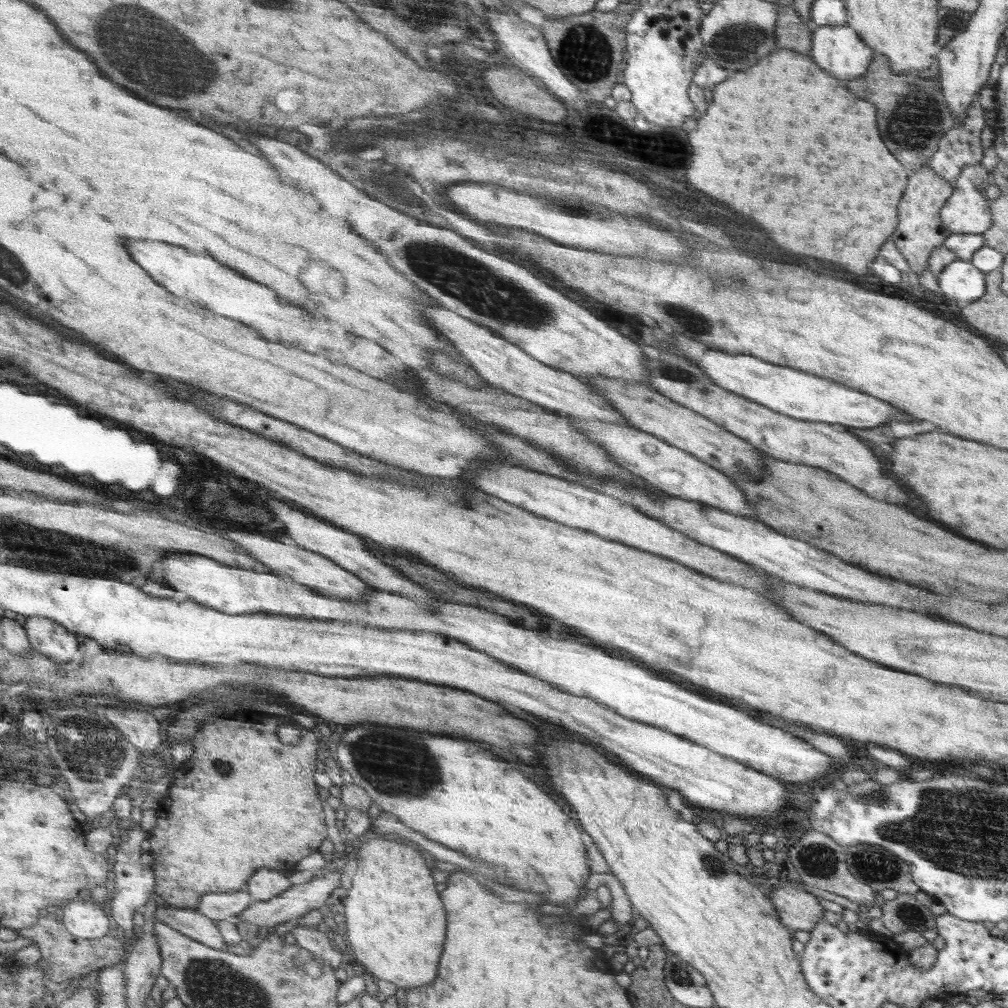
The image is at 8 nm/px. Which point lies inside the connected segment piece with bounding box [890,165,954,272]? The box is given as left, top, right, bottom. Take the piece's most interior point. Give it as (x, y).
(923, 231)

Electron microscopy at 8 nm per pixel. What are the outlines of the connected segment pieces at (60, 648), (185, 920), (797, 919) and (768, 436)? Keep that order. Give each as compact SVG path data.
M30 616L26 628L35 650L39 650L57 664L76 662L80 640L77 633L47 616Z
M164 906L156 911L158 920L170 925L178 932L201 941L211 948L227 951L226 938L213 918L204 915L199 909Z
M793 884L772 886L770 900L777 910L778 918L794 931L809 932L824 918L825 908L822 900L801 890Z
M663 350L659 359L645 355L645 365L651 374L645 380L646 384L662 396L669 398L677 404L693 409L701 416L708 417L722 428L749 441L757 449L774 456L774 459L786 460L794 464L810 464L814 468L824 468L828 472L834 472L836 476L842 476L848 484L854 484L856 488L862 488L862 492L870 492L876 500L884 500L890 504L908 504L908 490L902 488L892 476L888 476L880 464L880 460L874 456L874 452L862 444L856 436L848 432L836 432L830 424L822 422L804 422L804 420L776 412L765 405L750 401L740 394L734 394L726 389L718 387L713 380L693 361L684 358L684 355L670 353Z

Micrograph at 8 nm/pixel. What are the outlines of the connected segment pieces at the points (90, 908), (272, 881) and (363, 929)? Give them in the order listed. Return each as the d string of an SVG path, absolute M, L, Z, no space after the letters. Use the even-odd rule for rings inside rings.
M77 899L76 901L69 902L63 906L64 915L62 919L67 924L70 932L77 938L84 940L94 940L104 938L109 935L110 932L110 916L108 912L104 910L104 903L96 902L95 900L89 899Z
M268 868L258 869L249 879L244 890L250 894L255 902L268 901L274 899L282 892L288 891L290 882L284 874Z
M366 836L364 837L364 844L360 847L360 852L357 854L358 868L356 874L352 878L352 887L348 891L347 898L344 901L344 912L342 917L344 918L344 933L346 943L353 950L353 962L358 969L368 972L375 980L388 980L393 982L397 987L410 989L417 986L424 986L426 984L432 984L434 978L436 978L436 970L438 970L438 960L440 960L440 954L442 954L442 946L444 946L444 934L446 934L446 912L442 908L442 902L438 898L438 892L436 892L436 884L432 880L432 874L424 862L424 858L420 856L420 850L413 844L408 842L402 842L401 840L395 840L391 837L376 837Z

